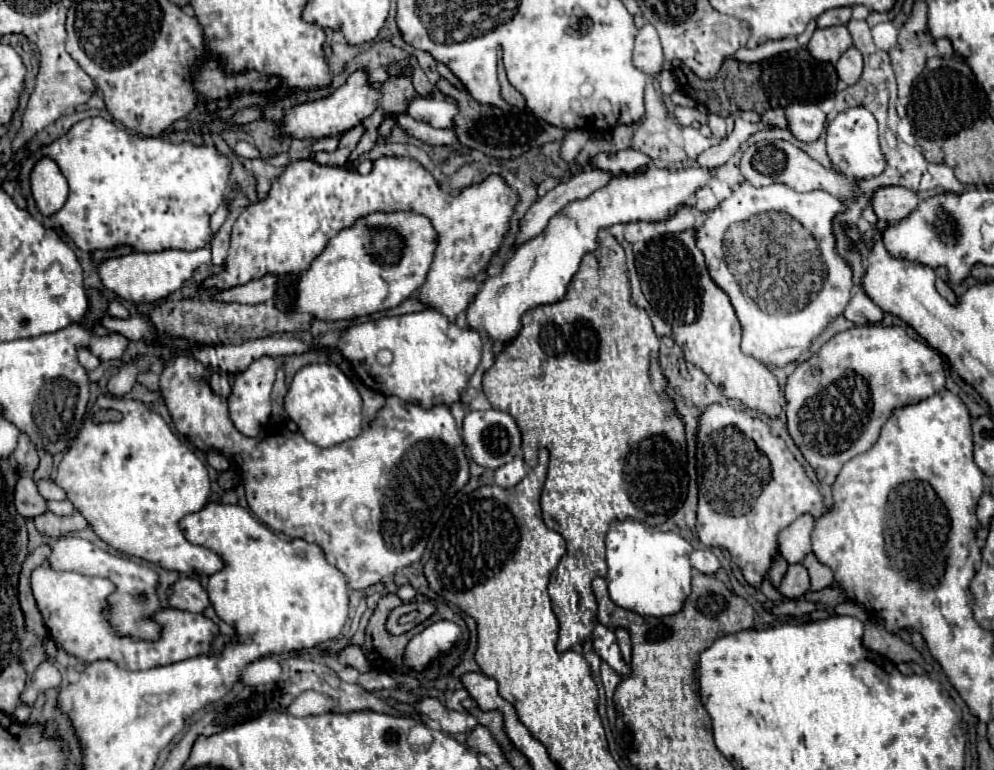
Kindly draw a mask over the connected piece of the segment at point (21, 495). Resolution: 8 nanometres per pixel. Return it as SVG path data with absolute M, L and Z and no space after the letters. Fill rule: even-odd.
M24 474L18 484L16 484L16 492L14 492L14 506L16 510L26 516L26 518L36 518L40 514L46 512L46 500L38 494L38 488L34 484L34 480Z

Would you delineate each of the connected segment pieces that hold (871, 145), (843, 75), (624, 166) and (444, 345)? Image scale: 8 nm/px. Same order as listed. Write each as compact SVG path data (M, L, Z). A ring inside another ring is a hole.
M848 108L840 112L828 126L826 126L826 152L828 158L832 158L833 166L846 176L853 178L870 178L882 174L886 168L886 158L880 148L878 140L878 128L872 112L866 108Z
M850 46L840 56L840 60L836 62L836 72L838 72L838 78L842 82L846 82L848 86L854 84L854 82L858 82L858 78L862 74L862 54L854 46Z
M618 150L616 154L598 154L594 158L594 164L602 170L610 170L612 174L618 174L618 172L632 172L632 170L638 170L642 166L648 166L652 162L650 156L638 152L638 150Z
M422 310L352 326L340 338L338 350L348 360L354 374L368 388L384 396L396 396L404 402L422 402L422 406L430 406L430 402L446 402L446 406L452 406L462 400L468 380L480 364L482 336L448 322L436 310ZM380 350L392 352L394 360L390 366L378 364L376 354Z

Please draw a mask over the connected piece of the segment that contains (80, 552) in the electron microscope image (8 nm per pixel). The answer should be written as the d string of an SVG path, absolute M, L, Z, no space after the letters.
M58 538L54 544L51 544L51 550L47 561L54 570L78 572L78 574L86 574L86 576L114 580L116 592L108 598L108 602L110 602L110 620L118 628L120 634L126 634L132 638L146 638L146 640L158 638L160 626L154 620L148 620L160 610L160 604L156 598L158 574L154 570L150 570L148 566L142 566L142 564L136 564L130 558L104 552L98 546L94 546L92 542L82 540L82 538Z

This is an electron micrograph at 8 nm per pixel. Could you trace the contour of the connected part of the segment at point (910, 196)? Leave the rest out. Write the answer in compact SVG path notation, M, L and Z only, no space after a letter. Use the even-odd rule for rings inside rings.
M900 186L880 188L872 200L878 220L888 222L888 224L894 224L906 218L910 212L916 210L918 204L920 204L918 196L912 190L906 190Z

